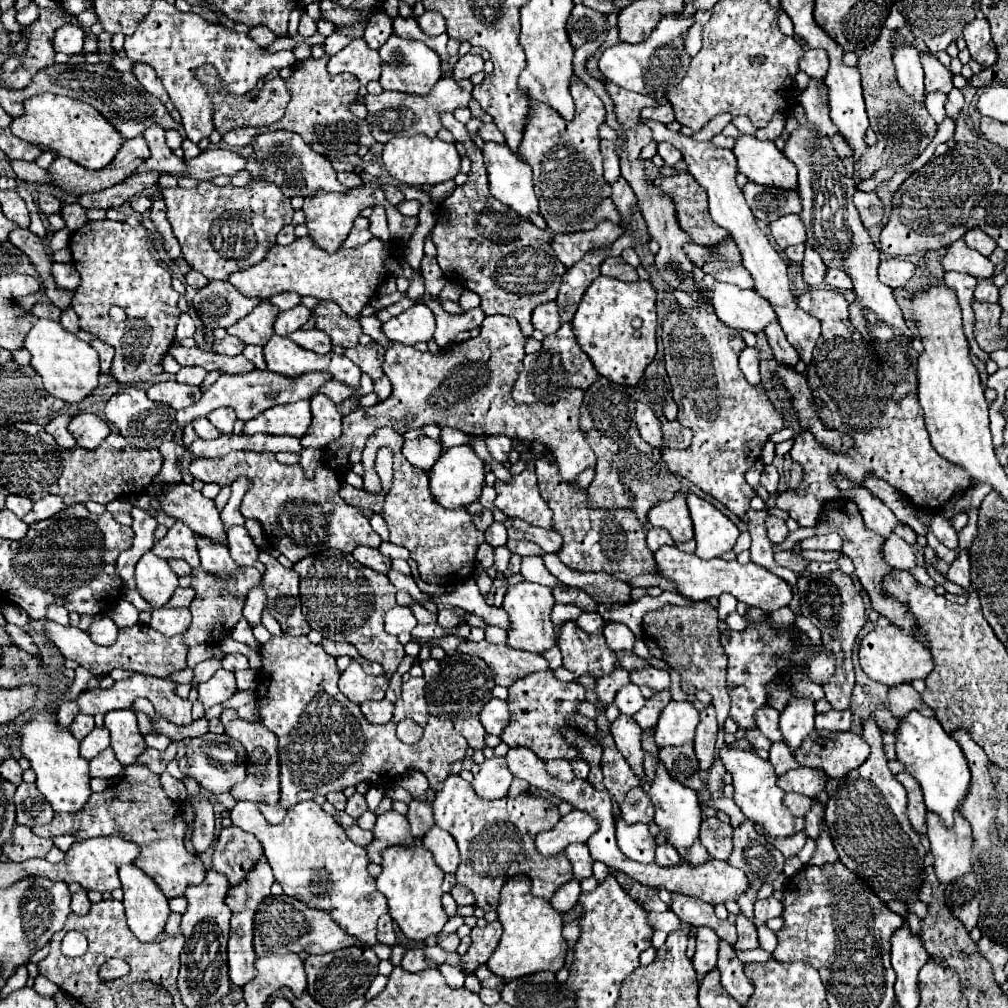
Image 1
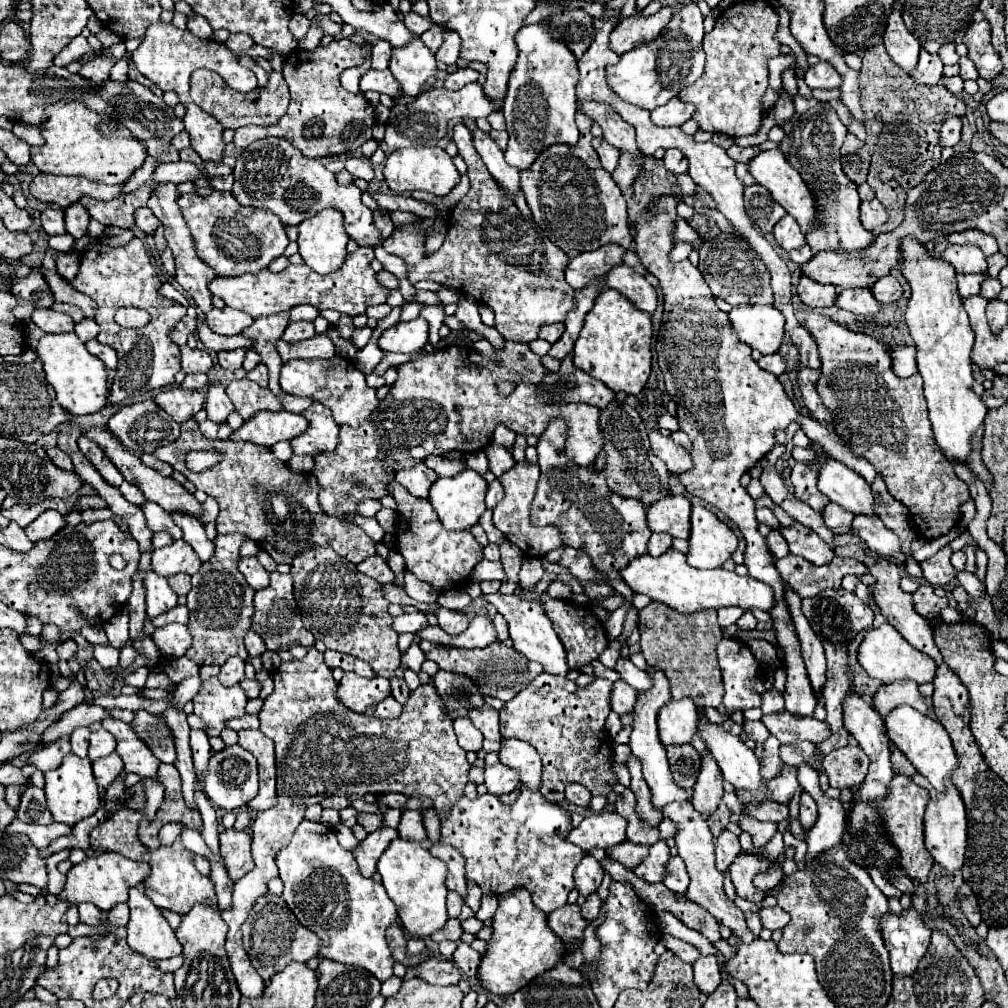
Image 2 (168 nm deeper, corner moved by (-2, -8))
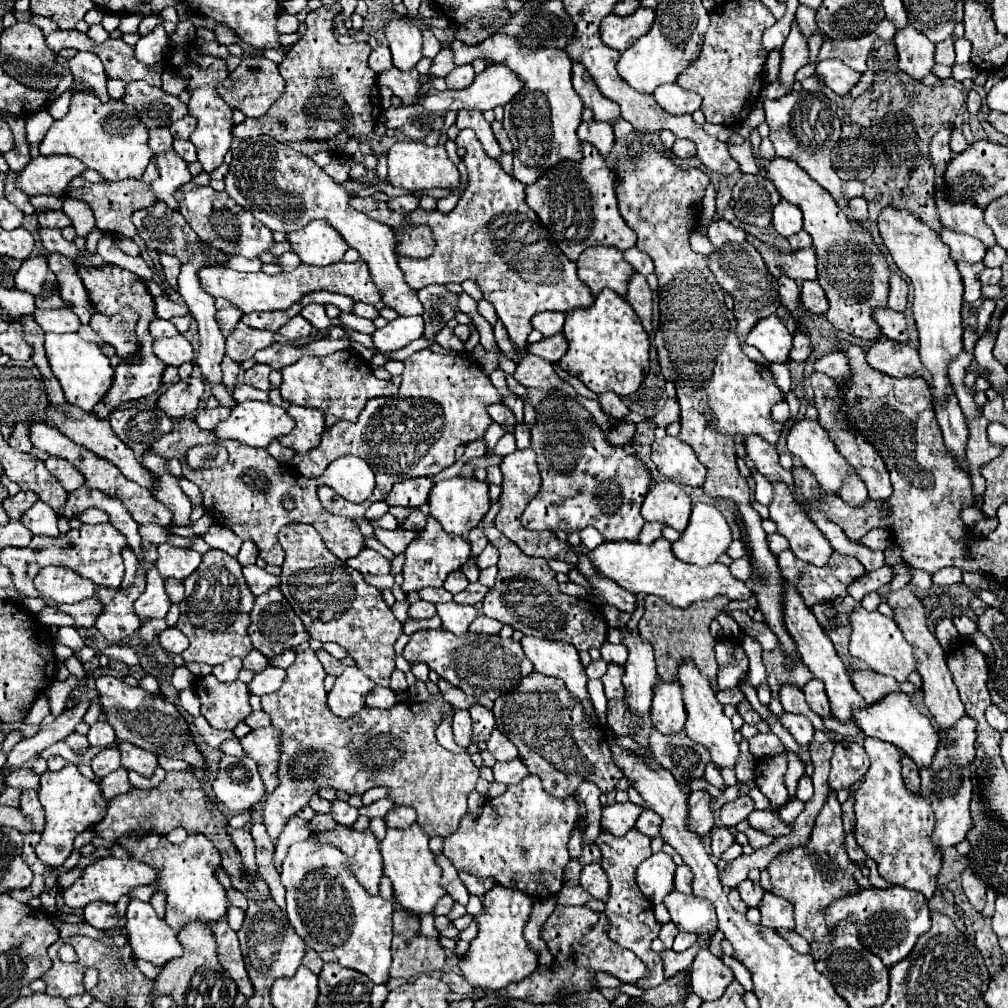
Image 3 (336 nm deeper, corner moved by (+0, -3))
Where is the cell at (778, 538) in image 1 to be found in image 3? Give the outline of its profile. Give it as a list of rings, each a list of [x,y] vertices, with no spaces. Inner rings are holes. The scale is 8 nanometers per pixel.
[[[770,534],[768,536],[768,546],[770,546],[770,552],[774,556],[778,556],[782,550],[788,548],[788,540],[782,534]]]

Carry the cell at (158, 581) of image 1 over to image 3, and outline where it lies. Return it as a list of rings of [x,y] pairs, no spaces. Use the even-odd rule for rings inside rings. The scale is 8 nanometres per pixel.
[[[156,566],[146,572],[146,590],[134,602],[134,612],[138,614],[140,622],[152,618],[164,618],[170,608],[170,598],[164,590],[164,578],[158,574]]]

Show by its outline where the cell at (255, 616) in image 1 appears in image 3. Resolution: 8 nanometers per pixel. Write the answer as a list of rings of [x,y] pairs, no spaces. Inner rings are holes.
[[[252,650],[252,652],[244,658],[244,668],[246,668],[246,670],[252,670],[254,674],[262,672],[266,666],[268,666],[268,658],[262,656],[258,650]]]

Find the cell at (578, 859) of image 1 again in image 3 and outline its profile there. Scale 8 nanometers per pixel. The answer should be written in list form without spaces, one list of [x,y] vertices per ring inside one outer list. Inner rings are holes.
[[[588,864],[582,868],[580,874],[580,886],[584,890],[588,890],[596,900],[606,900],[608,892],[610,892],[610,884],[608,884],[608,876],[602,870],[600,864]]]

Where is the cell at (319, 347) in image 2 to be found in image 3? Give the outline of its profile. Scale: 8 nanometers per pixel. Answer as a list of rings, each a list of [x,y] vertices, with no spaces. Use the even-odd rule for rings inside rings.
[[[238,322],[234,332],[226,338],[226,354],[242,364],[244,360],[252,358],[256,350],[262,350],[274,342],[274,334],[268,330],[254,330],[246,324]]]

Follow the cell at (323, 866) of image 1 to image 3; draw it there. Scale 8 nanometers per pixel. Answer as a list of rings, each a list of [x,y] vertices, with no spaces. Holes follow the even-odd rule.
[[[308,838],[304,842],[290,846],[280,876],[282,884],[286,886],[288,920],[296,934],[302,936],[302,940],[310,948],[314,948],[324,962],[338,962],[340,966],[366,974],[374,984],[386,984],[388,968],[392,962],[390,956],[392,904],[386,902],[382,896],[368,896],[368,892],[364,892],[364,888],[356,882],[356,878],[348,870],[346,856],[330,844],[316,844],[314,840]]]

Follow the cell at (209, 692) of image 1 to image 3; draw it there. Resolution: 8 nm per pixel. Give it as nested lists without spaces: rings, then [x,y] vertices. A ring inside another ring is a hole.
[[[210,674],[210,676],[198,678],[198,680],[194,682],[194,690],[196,690],[196,694],[198,694],[200,702],[202,702],[202,716],[208,720],[208,724],[210,724],[212,728],[230,728],[230,730],[234,730],[236,724],[244,722],[246,716],[252,712],[250,702],[248,702],[250,692],[248,692],[246,684],[240,682],[240,680],[234,680],[234,682],[230,682],[230,684],[224,684],[224,682],[218,682],[218,680]]]

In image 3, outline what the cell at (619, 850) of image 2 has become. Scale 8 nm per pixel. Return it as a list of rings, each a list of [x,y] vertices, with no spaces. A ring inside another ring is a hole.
[[[632,828],[630,832],[626,832],[624,836],[616,838],[610,832],[600,832],[600,836],[594,842],[600,852],[602,852],[602,860],[600,866],[604,868],[604,872],[608,874],[610,880],[610,896],[606,902],[606,916],[610,920],[610,930],[608,936],[610,940],[614,940],[616,944],[620,944],[622,948],[632,950],[648,968],[650,976],[640,980],[638,986],[640,988],[656,988],[658,984],[664,982],[664,966],[660,956],[652,950],[652,940],[658,938],[658,932],[662,928],[662,924],[654,918],[654,906],[652,902],[638,890],[634,876],[636,876],[636,868],[640,862],[644,862],[648,856],[652,856],[650,852],[650,838],[644,836],[642,832],[638,832],[636,828]]]

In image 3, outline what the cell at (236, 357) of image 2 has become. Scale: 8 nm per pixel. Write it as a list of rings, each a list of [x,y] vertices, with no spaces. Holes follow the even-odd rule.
[[[224,356],[222,360],[222,382],[226,386],[226,390],[232,394],[234,388],[236,388],[236,380],[238,380],[238,370],[240,370],[240,364],[236,364],[230,356]]]

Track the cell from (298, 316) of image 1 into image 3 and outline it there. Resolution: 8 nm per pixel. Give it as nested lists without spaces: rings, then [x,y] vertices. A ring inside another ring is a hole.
[[[294,316],[288,324],[284,324],[278,332],[288,340],[288,342],[294,342],[298,338],[304,338],[312,332],[312,324],[308,324],[308,320],[304,320],[302,316]]]

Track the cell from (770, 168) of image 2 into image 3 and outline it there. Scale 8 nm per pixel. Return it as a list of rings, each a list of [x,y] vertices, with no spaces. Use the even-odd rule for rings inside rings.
[[[774,158],[766,164],[768,170],[768,178],[774,182],[776,190],[780,192],[782,198],[786,198],[788,202],[800,206],[802,214],[804,214],[804,230],[812,236],[814,240],[814,248],[816,248],[816,268],[818,268],[818,284],[824,288],[826,298],[828,298],[828,312],[826,312],[826,320],[836,328],[842,330],[846,334],[852,334],[860,340],[874,340],[876,336],[880,336],[880,326],[876,324],[872,312],[876,308],[886,306],[888,302],[888,276],[890,266],[884,258],[884,254],[880,252],[880,248],[876,246],[872,234],[860,226],[860,224],[852,224],[852,220],[848,220],[848,216],[842,212],[842,208],[836,204],[836,200],[830,196],[830,192],[826,192],[820,184],[816,184],[796,162],[790,162],[786,158]]]

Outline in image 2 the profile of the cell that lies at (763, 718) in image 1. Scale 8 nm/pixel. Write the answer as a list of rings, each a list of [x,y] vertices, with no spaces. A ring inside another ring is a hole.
[[[772,713],[772,715],[764,715],[760,719],[766,729],[782,743],[796,743],[796,741],[814,741],[814,743],[822,743],[830,737],[830,727],[826,721],[818,721],[814,717],[794,717],[790,713]]]

